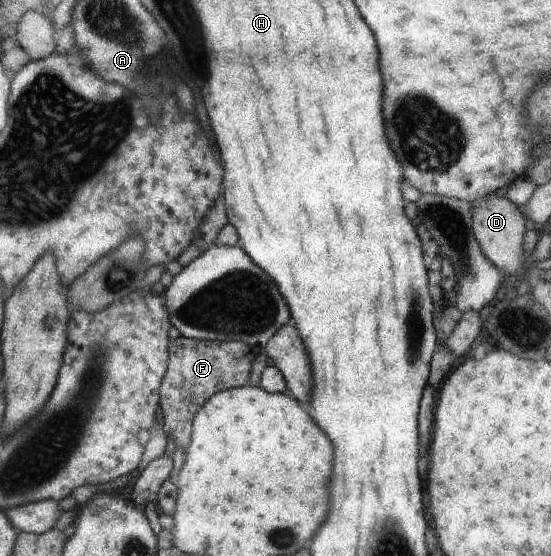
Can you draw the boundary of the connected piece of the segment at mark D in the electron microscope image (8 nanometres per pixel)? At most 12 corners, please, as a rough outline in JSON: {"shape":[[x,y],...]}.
{"shape":[[504,196],[472,203],[482,255],[502,276],[522,267],[524,219]]}

